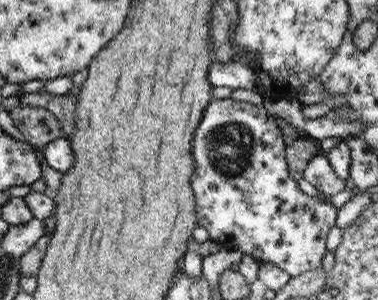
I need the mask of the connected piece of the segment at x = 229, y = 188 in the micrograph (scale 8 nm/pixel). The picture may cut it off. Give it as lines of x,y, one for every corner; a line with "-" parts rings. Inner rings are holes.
232,99
212,101
195,130
192,150
195,173
191,186
195,193
199,226
204,226
222,249
250,254
260,263
271,262
295,277
322,266
322,258
326,256
326,236
336,224
336,208
332,203
322,204
322,201
314,200
288,176
284,140
276,120
268,116
270,112
266,109

